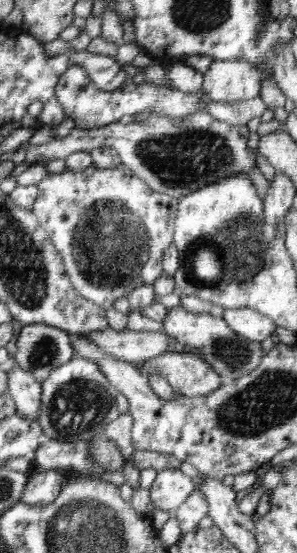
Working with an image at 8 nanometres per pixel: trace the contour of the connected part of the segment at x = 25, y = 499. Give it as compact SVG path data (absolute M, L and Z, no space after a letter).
M56 469L39 470L29 477L26 488L20 496L20 503L29 506L48 506L55 502L64 484L66 473Z

